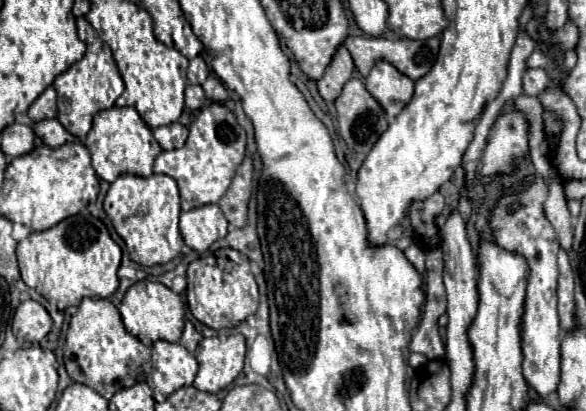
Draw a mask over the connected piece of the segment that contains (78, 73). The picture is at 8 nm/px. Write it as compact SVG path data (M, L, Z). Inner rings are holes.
M85 18L77 20L77 32L79 32L79 40L83 40L87 44L87 52L79 62L75 62L63 74L59 74L53 82L53 86L57 90L57 108L59 108L57 120L71 136L75 136L79 142L83 142L91 128L93 116L101 110L111 108L115 104L115 100L121 96L121 92L125 90L125 86L123 86L123 78L117 70L117 64L111 56L111 48L99 38L99 34L93 30L93 26Z

